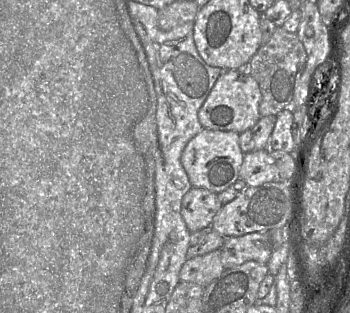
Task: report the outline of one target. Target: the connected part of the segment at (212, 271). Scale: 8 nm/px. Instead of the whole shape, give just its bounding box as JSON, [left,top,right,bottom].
[179,250,225,287]

